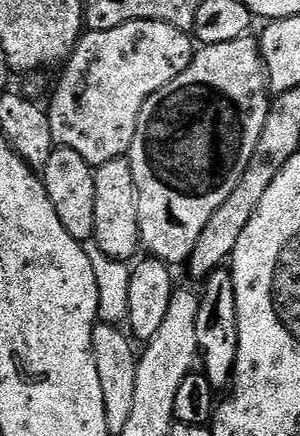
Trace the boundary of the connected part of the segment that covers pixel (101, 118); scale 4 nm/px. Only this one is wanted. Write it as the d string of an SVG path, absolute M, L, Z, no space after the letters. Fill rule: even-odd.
M128 21L124 25L116 25L116 29L87 30L79 37L78 44L71 51L69 59L65 60L64 66L61 68L61 70L63 69L62 76L59 77L58 84L54 87L54 96L51 97L50 103L48 102L48 114L55 144L68 149L76 149L76 153L80 153L80 157L84 157L84 161L88 161L95 169L113 159L129 156L132 137L136 133L136 121L140 109L144 109L144 101L148 97L152 97L152 93L164 89L164 85L168 85L168 81L180 77L180 73L184 73L184 69L188 69L188 65L194 59L195 50L195 40L187 32L176 29L176 25L168 25L164 21Z

